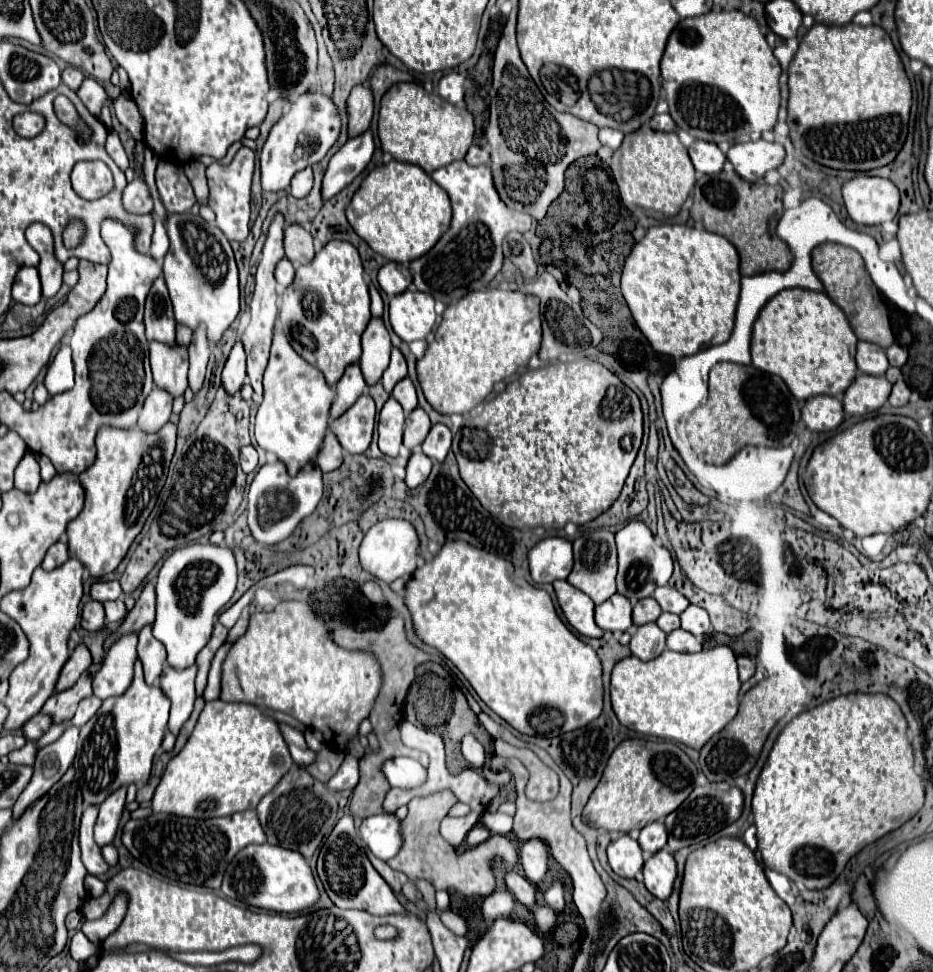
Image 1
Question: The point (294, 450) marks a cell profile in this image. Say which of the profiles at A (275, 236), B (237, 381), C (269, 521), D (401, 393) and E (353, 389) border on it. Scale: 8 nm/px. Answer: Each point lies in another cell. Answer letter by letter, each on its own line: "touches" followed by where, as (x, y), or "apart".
A: touches (265, 367)
B: apart
C: touches (286, 467)
D: apart
E: touches (331, 404)

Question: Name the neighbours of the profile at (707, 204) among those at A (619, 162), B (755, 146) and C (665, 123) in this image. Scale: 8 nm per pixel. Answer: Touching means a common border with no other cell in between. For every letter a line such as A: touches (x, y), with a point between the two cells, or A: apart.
A: touches (692, 187)
B: touches (739, 174)
C: apart

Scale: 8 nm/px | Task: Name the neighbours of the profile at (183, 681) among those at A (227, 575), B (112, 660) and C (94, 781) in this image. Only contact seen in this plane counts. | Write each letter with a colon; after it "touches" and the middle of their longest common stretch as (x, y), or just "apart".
A: touches (178, 669)
B: apart
C: touches (169, 706)

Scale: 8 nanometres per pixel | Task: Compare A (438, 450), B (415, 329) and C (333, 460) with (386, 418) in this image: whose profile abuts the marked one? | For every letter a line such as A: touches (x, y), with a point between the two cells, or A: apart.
A: apart
B: apart
C: apart

